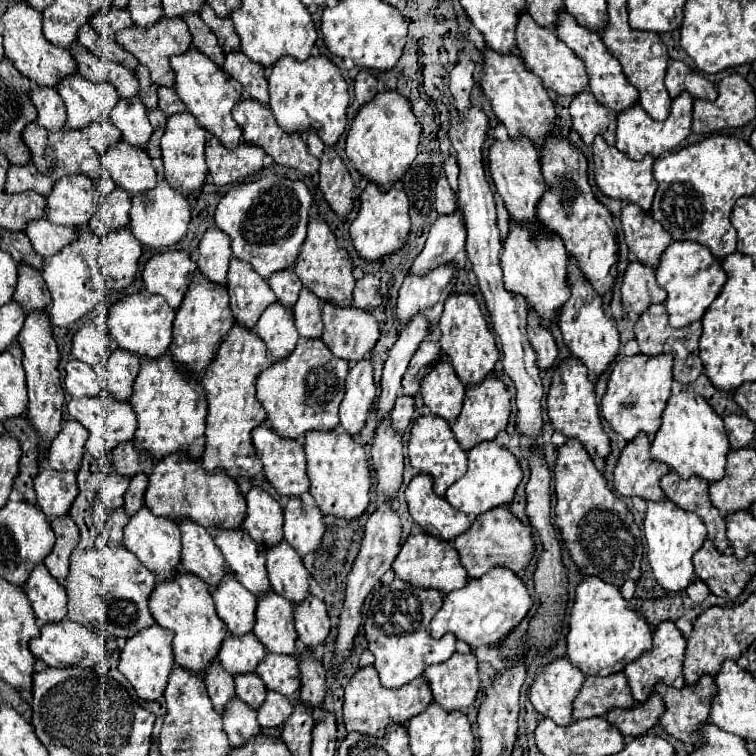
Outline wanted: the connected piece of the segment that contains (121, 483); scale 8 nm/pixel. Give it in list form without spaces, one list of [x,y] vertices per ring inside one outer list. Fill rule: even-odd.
[[[113,472],[113,474],[107,474],[101,482],[101,490],[99,490],[99,498],[103,502],[103,506],[107,510],[113,510],[113,508],[119,508],[123,506],[123,494],[129,486],[129,480],[125,480],[125,476]]]

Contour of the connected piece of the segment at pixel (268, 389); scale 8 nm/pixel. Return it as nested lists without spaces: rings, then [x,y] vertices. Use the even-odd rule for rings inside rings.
[[[299,338],[295,350],[273,362],[257,378],[257,398],[267,410],[269,426],[285,438],[301,438],[307,430],[333,430],[339,424],[339,404],[345,394],[349,362],[333,356],[321,338]]]

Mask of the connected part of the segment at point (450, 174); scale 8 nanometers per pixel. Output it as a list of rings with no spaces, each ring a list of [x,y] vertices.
[[[449,156],[449,158],[445,160],[443,168],[445,168],[445,176],[447,176],[447,180],[451,182],[453,190],[457,190],[457,160],[455,160],[455,156]]]

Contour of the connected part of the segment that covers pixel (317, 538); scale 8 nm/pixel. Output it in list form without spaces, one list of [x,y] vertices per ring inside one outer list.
[[[309,494],[289,496],[283,514],[285,514],[285,522],[283,522],[285,540],[301,556],[305,556],[307,552],[315,552],[325,532],[323,516],[321,510],[317,510],[315,500]]]

